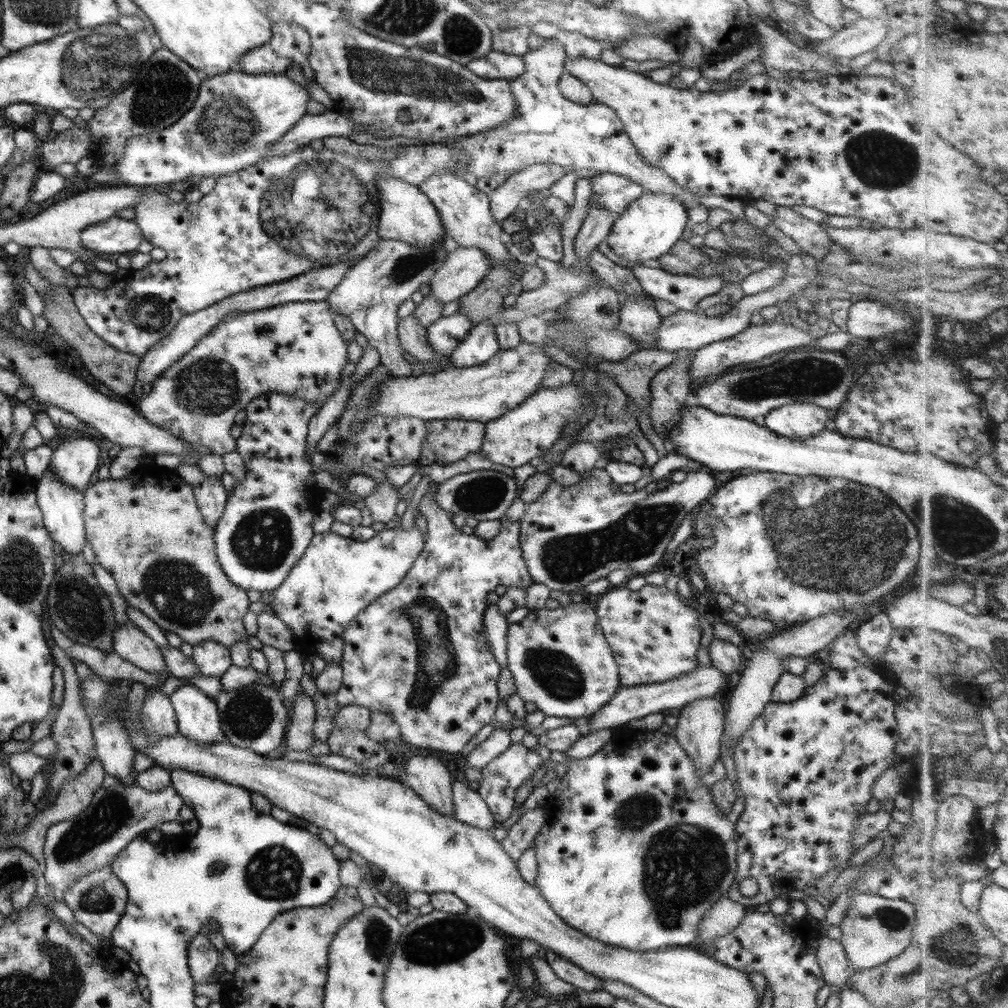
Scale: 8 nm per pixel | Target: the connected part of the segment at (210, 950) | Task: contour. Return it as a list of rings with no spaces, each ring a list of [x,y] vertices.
[[[200,932],[187,945],[188,968],[196,984],[210,982],[214,970],[218,968],[220,953],[206,935]]]

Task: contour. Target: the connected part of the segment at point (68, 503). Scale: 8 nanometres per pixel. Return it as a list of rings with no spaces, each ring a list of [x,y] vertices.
[[[48,468],[42,475],[42,479],[37,481],[36,498],[42,511],[44,526],[48,529],[52,541],[62,545],[67,557],[82,553],[86,545],[83,492],[66,485],[52,469]]]

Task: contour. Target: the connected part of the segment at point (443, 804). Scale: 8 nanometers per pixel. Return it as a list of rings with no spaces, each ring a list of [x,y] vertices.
[[[421,752],[406,762],[404,770],[407,776],[405,783],[422,800],[438,813],[454,817],[453,776],[438,756]]]

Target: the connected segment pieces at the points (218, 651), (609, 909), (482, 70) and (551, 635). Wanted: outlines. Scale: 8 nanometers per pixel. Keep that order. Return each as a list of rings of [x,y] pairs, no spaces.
[[[206,640],[193,647],[193,664],[199,667],[201,676],[222,676],[232,665],[231,653],[223,644]]]
[[[658,730],[637,739],[634,743],[627,743],[624,739],[611,740],[599,751],[585,759],[574,759],[565,752],[551,752],[549,759],[552,766],[558,762],[568,762],[569,770],[560,779],[556,792],[549,802],[549,813],[534,842],[538,875],[536,887],[552,910],[566,921],[570,927],[584,933],[590,939],[604,944],[626,948],[635,951],[655,951],[668,949],[668,946],[688,946],[698,936],[698,924],[707,910],[716,904],[717,900],[726,896],[728,888],[735,882],[737,872],[738,845],[736,845],[736,823],[726,819],[710,793],[710,781],[700,779],[692,759],[680,747],[673,733],[668,730]]]
[[[492,50],[486,56],[466,64],[466,68],[484,80],[514,81],[526,71],[526,62],[523,57]]]
[[[582,603],[564,604],[555,610],[547,607],[530,610],[522,622],[509,624],[507,633],[507,668],[512,673],[516,694],[525,702],[534,702],[537,710],[556,718],[586,718],[596,714],[621,687],[619,669],[606,641],[595,607]]]

